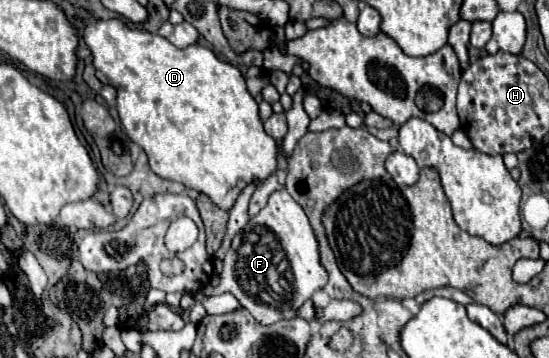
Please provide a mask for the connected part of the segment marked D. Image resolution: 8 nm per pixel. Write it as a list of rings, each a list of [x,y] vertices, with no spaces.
[[[116,18],[88,22],[84,42],[92,50],[100,82],[112,84],[118,92],[116,106],[128,136],[148,154],[150,166],[160,178],[194,188],[206,194],[218,208],[230,210],[248,184],[254,180],[262,182],[276,172],[278,142],[264,132],[258,104],[246,90],[240,68],[220,60],[210,48],[196,44],[180,50],[160,34],[128,28]]]

